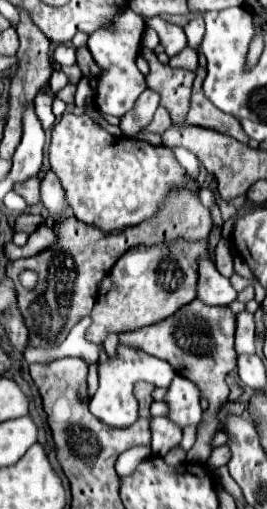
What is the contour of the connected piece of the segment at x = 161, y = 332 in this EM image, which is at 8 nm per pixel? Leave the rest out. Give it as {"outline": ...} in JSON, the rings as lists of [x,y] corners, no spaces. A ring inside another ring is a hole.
{"outline":[[[195,299],[191,305],[181,307],[173,317],[161,321],[161,325],[153,325],[149,329],[139,329],[139,333],[125,333],[125,337],[119,337],[121,345],[141,349],[153,357],[165,359],[173,365],[173,369],[193,381],[201,395],[209,399],[209,409],[203,413],[203,421],[197,429],[197,441],[187,453],[189,463],[205,463],[211,455],[211,439],[221,429],[219,411],[227,403],[229,387],[225,383],[227,373],[231,373],[237,367],[237,353],[233,349],[235,341],[235,313],[229,307],[209,307],[203,301]]]}

